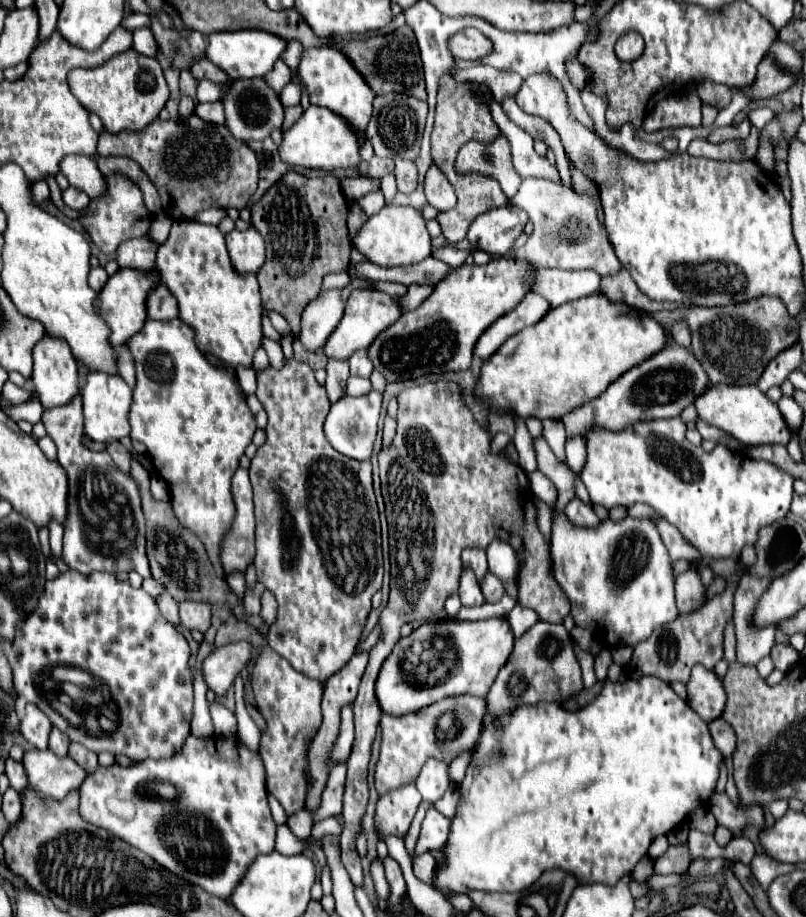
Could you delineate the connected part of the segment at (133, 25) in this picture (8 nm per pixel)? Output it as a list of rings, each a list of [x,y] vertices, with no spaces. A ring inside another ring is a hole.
[[[128,14],[122,20],[122,26],[128,28],[130,32],[134,32],[136,28],[144,28],[146,24],[150,24],[150,16],[146,16],[146,14]]]

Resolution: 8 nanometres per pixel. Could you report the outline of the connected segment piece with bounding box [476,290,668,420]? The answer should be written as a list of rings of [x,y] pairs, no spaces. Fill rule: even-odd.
[[[596,292],[558,308],[540,322],[508,338],[482,366],[476,394],[498,410],[514,410],[528,418],[536,406],[536,418],[556,418],[572,408],[598,398],[620,374],[668,346],[668,334],[652,314],[624,302],[614,302]]]

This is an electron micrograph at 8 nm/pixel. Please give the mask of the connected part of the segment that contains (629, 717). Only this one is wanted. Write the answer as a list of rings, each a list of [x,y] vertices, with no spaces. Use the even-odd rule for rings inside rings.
[[[642,676],[636,680],[622,680],[622,682],[610,682],[604,680],[600,694],[584,708],[576,712],[566,712],[558,702],[538,702],[536,706],[522,706],[520,710],[514,710],[508,714],[508,718],[500,724],[494,722],[494,726],[488,722],[488,714],[484,718],[484,732],[478,746],[478,752],[472,756],[472,764],[468,766],[466,778],[460,784],[460,802],[456,816],[452,818],[450,838],[444,846],[446,850],[446,866],[438,866],[434,888],[448,894],[458,892],[464,894],[466,890],[482,890],[482,892],[510,892],[517,893],[528,890],[542,872],[550,868],[562,868],[578,878],[580,884],[616,884],[624,874],[628,874],[644,856],[648,856],[648,848],[654,842],[654,838],[668,834],[676,824],[684,822],[688,814],[700,806],[704,806],[718,780],[718,764],[722,760],[722,754],[716,750],[710,734],[708,724],[700,720],[694,710],[674,694],[674,690],[660,682],[656,676]]]

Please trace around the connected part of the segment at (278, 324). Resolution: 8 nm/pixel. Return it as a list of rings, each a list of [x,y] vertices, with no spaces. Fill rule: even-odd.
[[[270,310],[267,312],[267,315],[269,319],[272,322],[272,325],[274,328],[281,334],[291,334],[293,335],[293,332],[291,330],[291,327],[289,324],[286,322],[286,320],[277,312]]]

